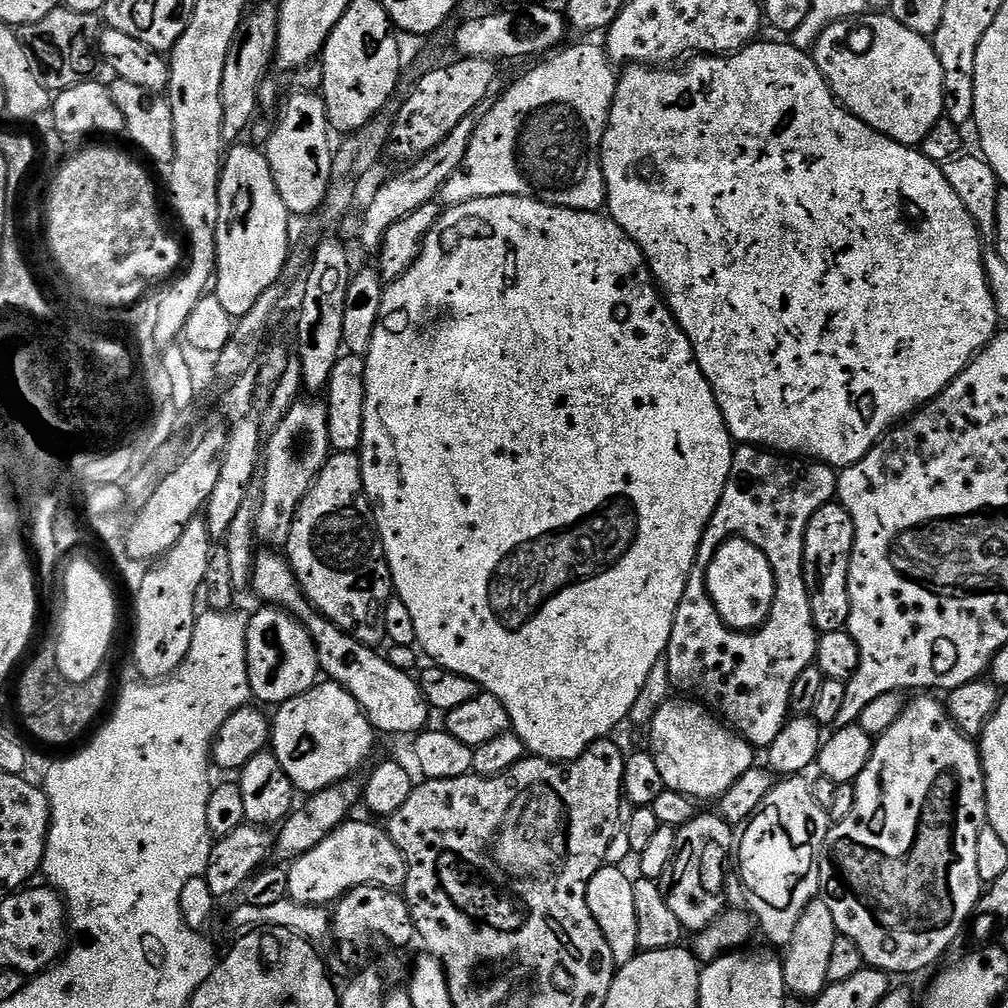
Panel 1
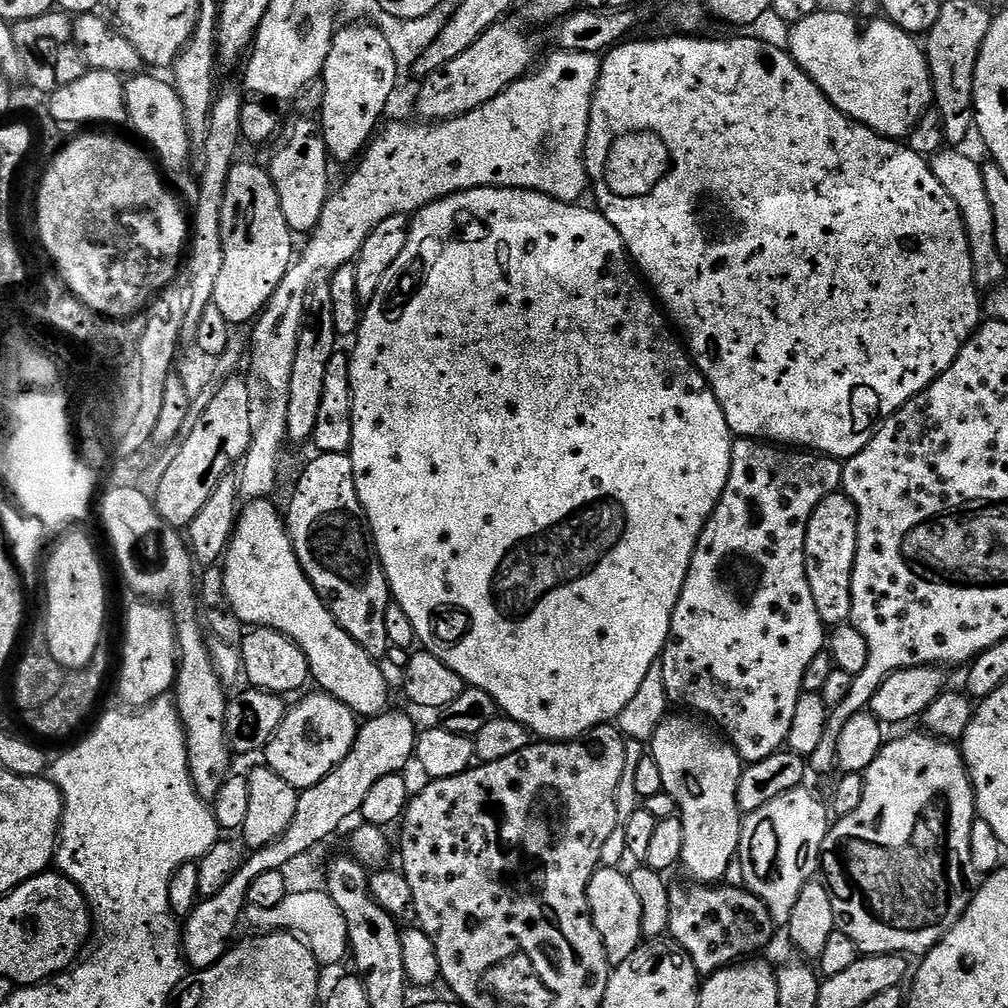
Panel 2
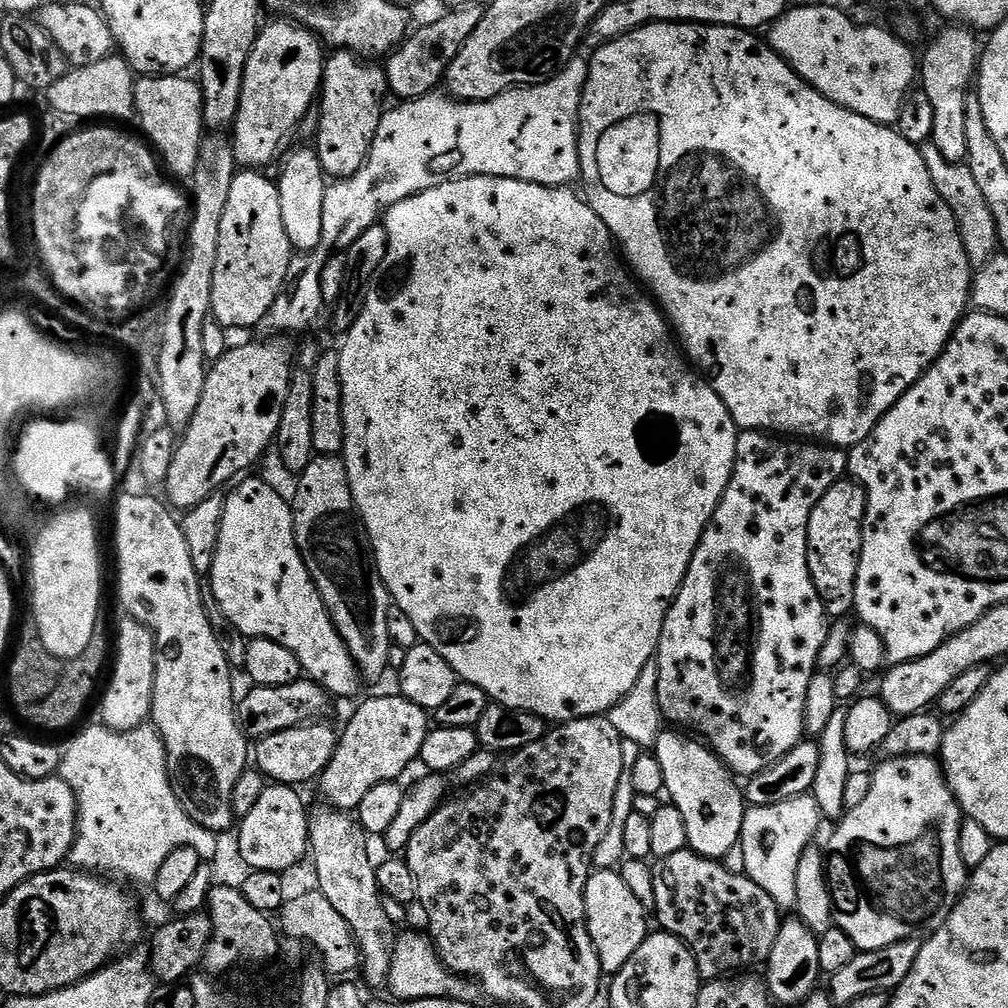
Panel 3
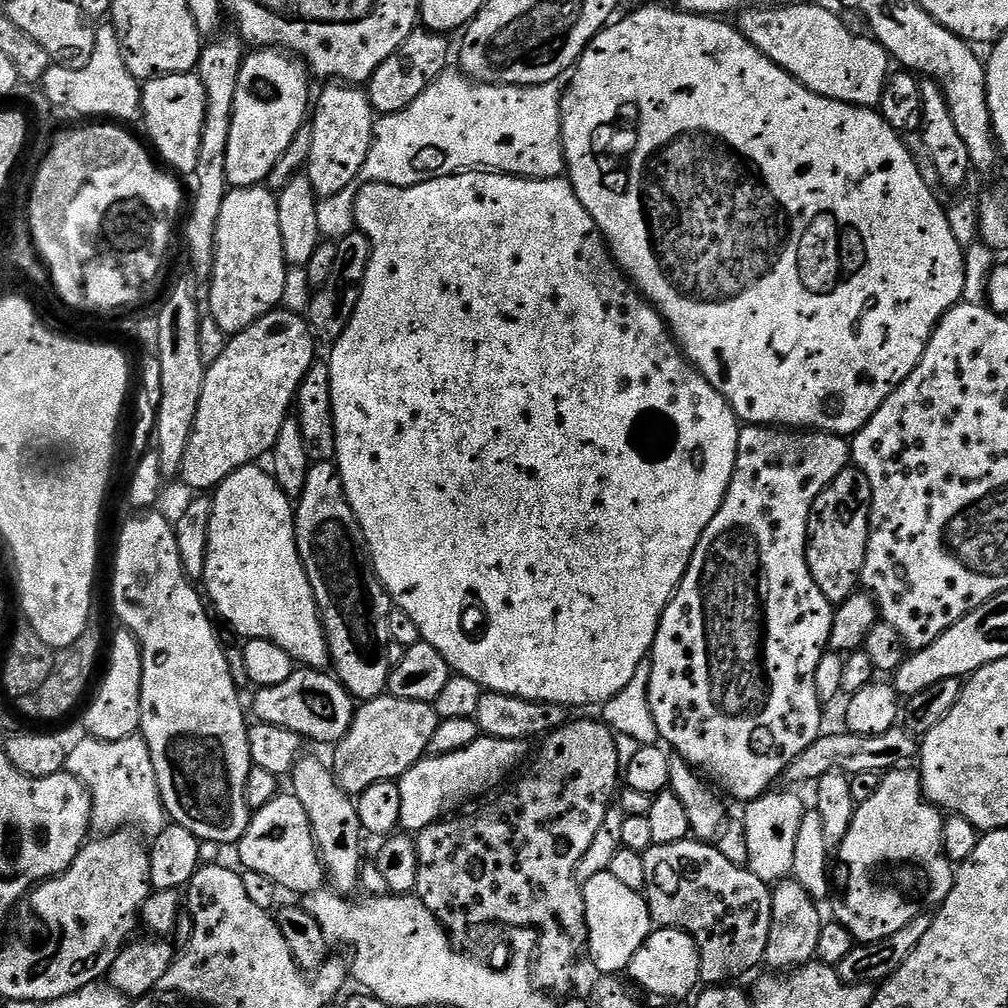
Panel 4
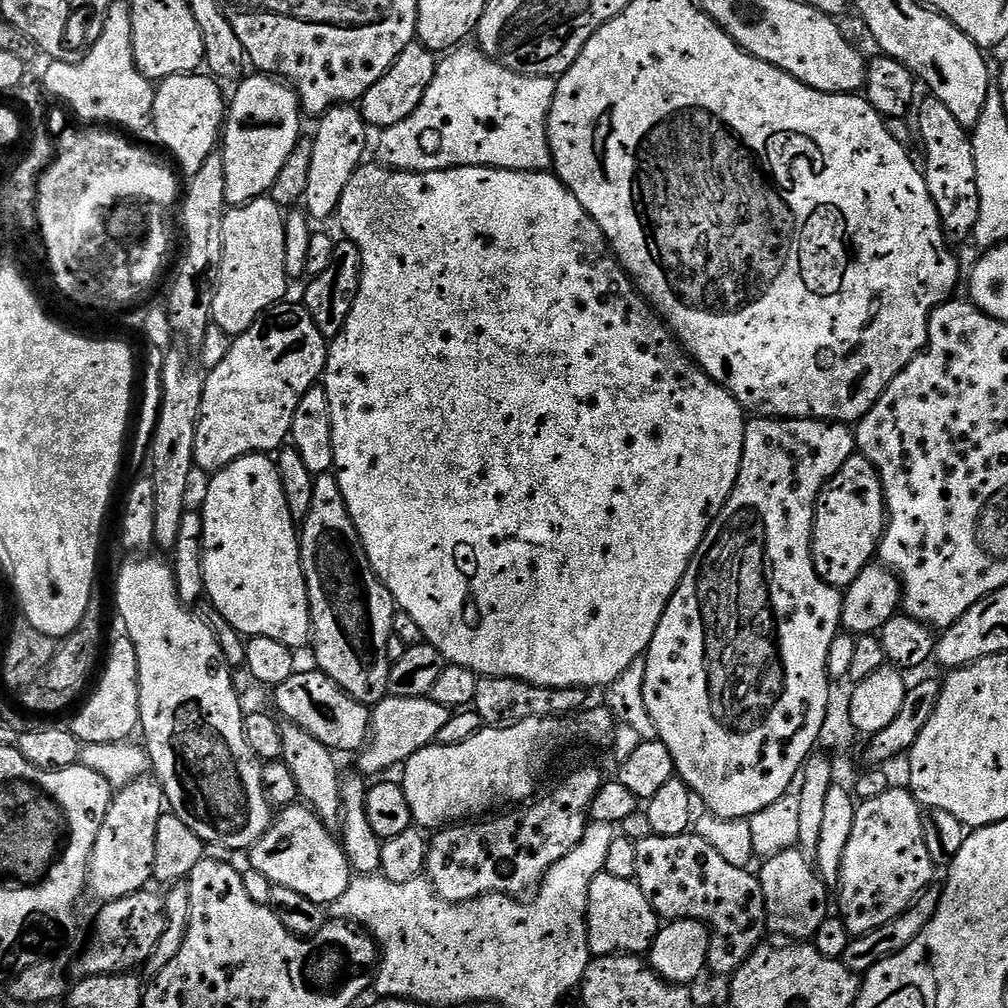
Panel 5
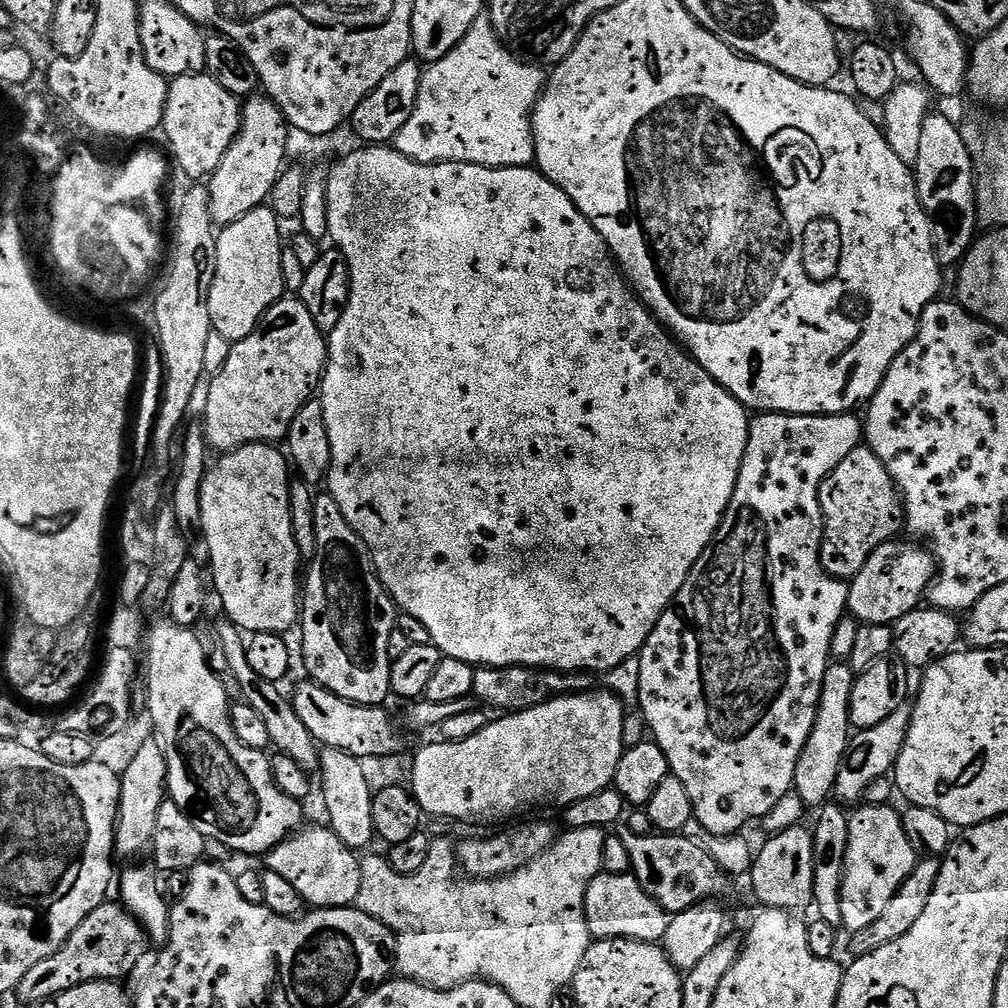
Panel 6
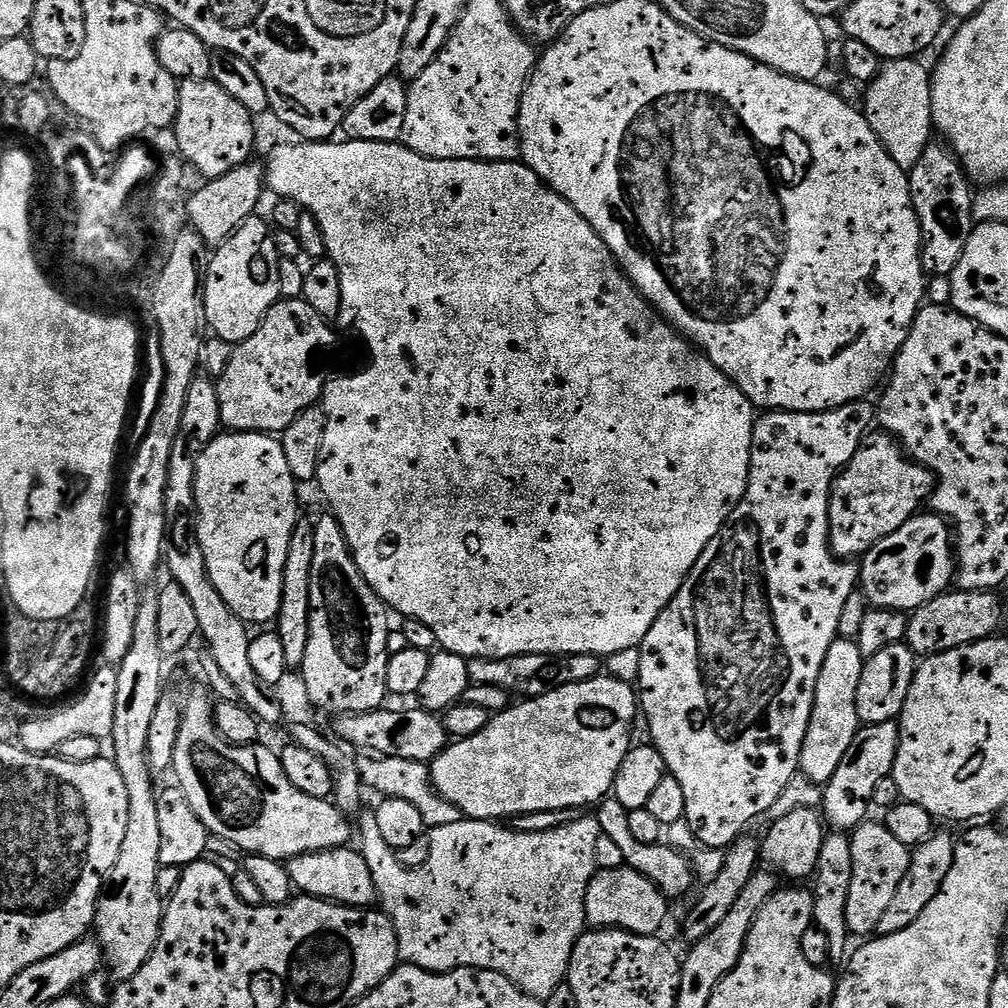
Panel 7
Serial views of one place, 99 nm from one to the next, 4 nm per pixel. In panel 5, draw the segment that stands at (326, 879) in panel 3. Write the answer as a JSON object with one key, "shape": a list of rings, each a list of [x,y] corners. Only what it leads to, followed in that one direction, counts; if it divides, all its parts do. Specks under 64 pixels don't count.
{"shape":[[[281,723],[280,733],[282,734],[280,759],[290,770],[290,774],[294,774],[294,782],[298,784],[300,791],[300,800],[316,813],[317,818],[329,830],[339,829],[343,804],[340,793],[342,771],[340,772],[339,766],[336,765],[337,753],[322,742],[318,742],[318,738],[314,738],[314,734],[306,734],[306,730],[302,730],[302,726],[297,724]]]}

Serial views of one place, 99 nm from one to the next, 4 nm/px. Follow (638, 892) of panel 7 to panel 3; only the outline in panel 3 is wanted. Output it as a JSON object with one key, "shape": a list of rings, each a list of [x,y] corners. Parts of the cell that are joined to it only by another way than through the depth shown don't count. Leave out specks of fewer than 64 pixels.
{"shape":[[[616,870],[593,871],[586,882],[584,901],[590,938],[600,959],[600,971],[604,974],[618,973],[622,966],[626,966],[626,962],[630,962],[630,958],[634,958],[634,950],[638,950],[638,946],[642,946],[642,942],[650,935],[649,909],[644,908],[638,898],[634,898],[630,886],[622,882]]]}

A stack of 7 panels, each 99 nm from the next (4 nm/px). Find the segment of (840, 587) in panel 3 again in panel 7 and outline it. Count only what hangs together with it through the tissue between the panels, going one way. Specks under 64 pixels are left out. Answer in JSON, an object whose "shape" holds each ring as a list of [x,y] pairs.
{"shape":[[[876,430],[865,435],[854,458],[840,469],[832,486],[828,520],[833,552],[840,558],[863,557],[879,540],[917,515],[933,492],[932,473],[909,458],[889,433]]]}

